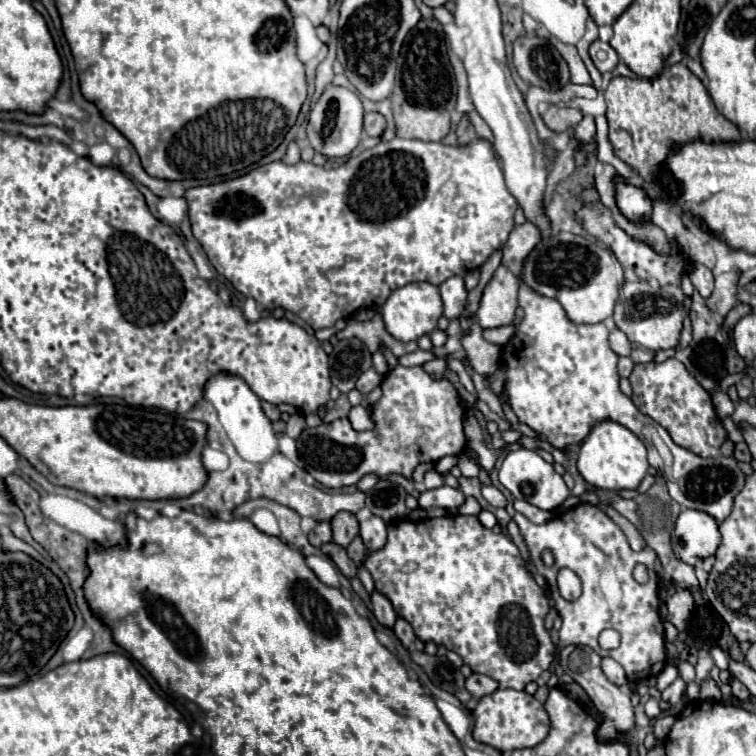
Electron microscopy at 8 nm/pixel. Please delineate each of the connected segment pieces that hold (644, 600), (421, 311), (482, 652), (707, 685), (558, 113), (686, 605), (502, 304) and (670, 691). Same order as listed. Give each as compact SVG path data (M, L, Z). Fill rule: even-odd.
M578 503L576 507L564 511L562 515L554 517L552 521L544 525L536 525L528 521L524 515L514 515L516 525L520 527L520 533L524 537L524 543L528 547L530 559L536 565L538 573L546 577L556 611L562 617L560 627L560 647L566 645L588 645L592 647L600 657L612 657L618 661L628 681L646 681L654 675L658 675L666 665L666 641L664 638L664 625L658 615L658 575L654 571L656 553L650 547L644 547L642 551L634 553L626 541L626 535L622 529L598 507L590 503ZM550 549L556 557L556 563L552 567L546 567L540 559L542 551ZM642 563L648 569L650 581L646 585L640 585L632 577L632 569ZM568 567L572 569L580 581L582 581L582 595L576 601L564 601L556 587L556 573ZM604 629L616 629L622 637L620 647L606 651L598 645L598 635Z
M408 283L396 289L382 307L384 327L398 341L416 341L422 335L434 331L440 315L442 315L442 299L438 287L430 283Z
M436 517L430 519L430 527L428 523L416 521L390 523L386 545L370 551L364 567L374 577L376 589L390 599L396 615L412 625L418 639L458 653L474 673L496 679L500 689L522 691L550 667L554 645L544 629L544 617L550 611L548 599L524 569L524 561L512 539L482 527L476 517Z
M706 679L700 685L700 699L712 699L712 701L720 701L720 689L716 687L716 683L712 679Z
M548 105L546 109L542 109L542 119L552 131L568 131L576 127L576 123L580 123L582 113L576 109L568 109L568 107L560 109L556 105Z
M678 589L676 593L672 593L666 601L668 607L668 621L672 625L676 625L678 631L686 629L686 619L694 607L694 597L688 589Z
M500 265L484 289L476 321L482 329L504 327L514 321L514 311L518 307L518 277Z
M678 677L668 689L662 691L662 699L668 701L670 705L676 705L684 699L684 691L686 691L686 683L682 681L682 677Z

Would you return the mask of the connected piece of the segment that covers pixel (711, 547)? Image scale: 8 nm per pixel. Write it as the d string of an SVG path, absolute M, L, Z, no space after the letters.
M684 509L674 527L672 551L688 565L698 565L702 559L716 553L720 531L714 517L696 509Z

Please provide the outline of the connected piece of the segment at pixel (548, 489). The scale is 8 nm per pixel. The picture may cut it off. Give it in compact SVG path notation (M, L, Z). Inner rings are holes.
M512 449L506 457L504 463L500 467L500 483L516 497L516 499L524 499L528 503L532 503L534 507L542 509L542 511L554 511L556 507L560 507L564 503L564 499L570 495L562 475L558 475L554 471L554 467L550 463L546 463L536 451L530 449Z

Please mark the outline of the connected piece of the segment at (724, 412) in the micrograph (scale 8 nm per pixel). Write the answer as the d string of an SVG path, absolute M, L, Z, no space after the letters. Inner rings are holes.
M718 391L718 393L712 395L712 403L714 403L714 409L716 409L716 413L718 413L720 419L726 419L726 417L730 417L734 413L734 403L722 391Z

